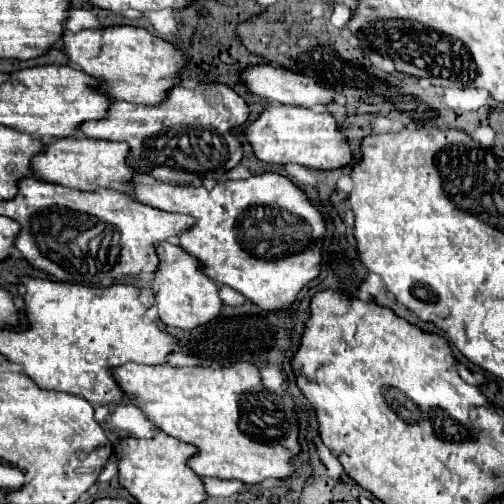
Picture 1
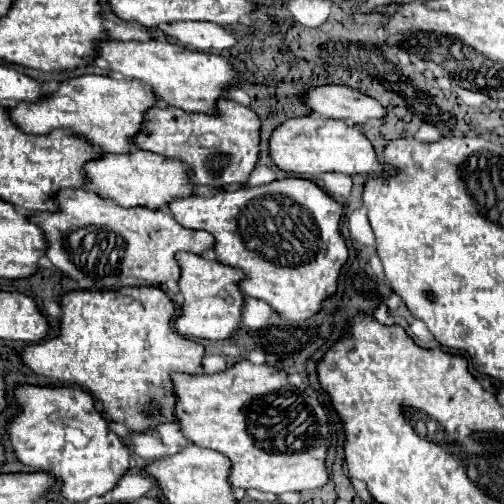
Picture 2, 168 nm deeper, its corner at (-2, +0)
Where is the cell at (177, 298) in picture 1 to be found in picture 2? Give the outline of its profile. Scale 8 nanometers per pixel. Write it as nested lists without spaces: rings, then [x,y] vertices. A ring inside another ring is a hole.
[[[180,252],[176,254],[182,276],[180,276],[180,292],[184,296],[182,314],[176,318],[176,330],[186,338],[200,338],[200,340],[226,340],[238,328],[242,320],[242,306],[244,296],[238,288],[242,282],[242,272],[238,268],[230,268],[216,260],[206,260],[196,254]]]

